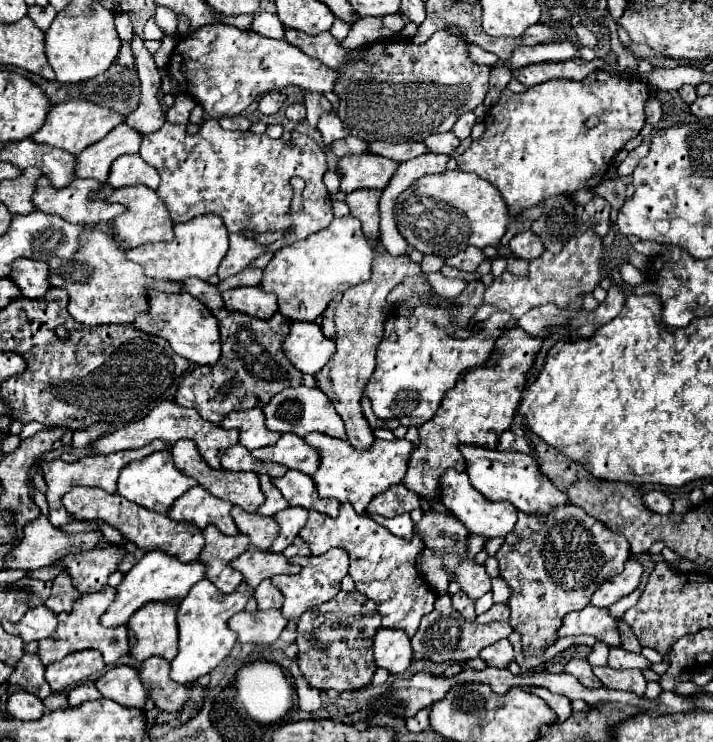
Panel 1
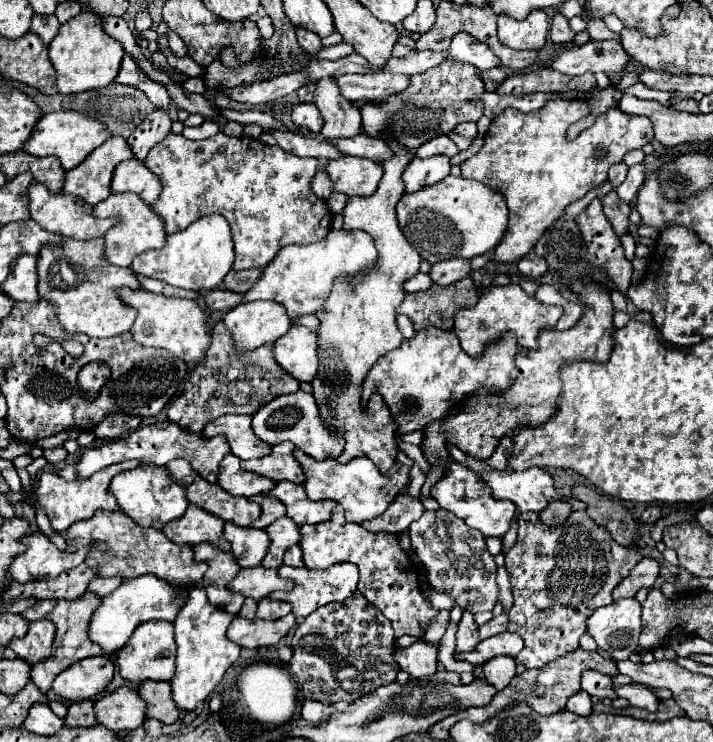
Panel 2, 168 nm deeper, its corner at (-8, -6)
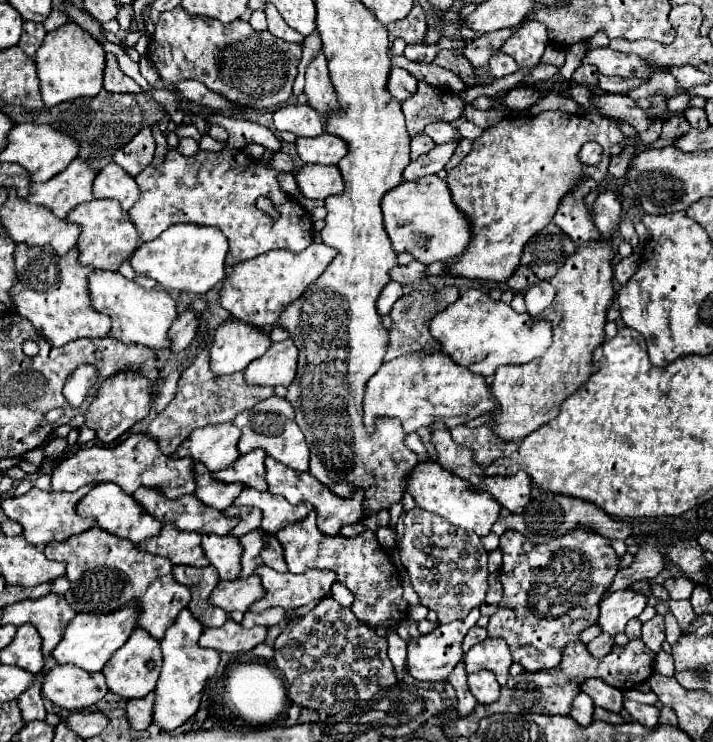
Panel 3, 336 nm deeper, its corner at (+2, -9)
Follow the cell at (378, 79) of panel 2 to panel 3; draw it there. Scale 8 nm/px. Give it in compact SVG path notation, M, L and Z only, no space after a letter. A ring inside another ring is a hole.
M392 67L390 79L388 79L388 91L394 95L394 99L404 101L412 97L416 93L416 87L418 87L418 79L414 79L408 71L400 67Z

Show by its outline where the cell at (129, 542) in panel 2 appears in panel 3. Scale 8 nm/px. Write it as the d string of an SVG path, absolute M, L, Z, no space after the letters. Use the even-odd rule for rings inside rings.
M92 527L90 531L74 535L74 539L62 543L48 543L44 555L48 559L64 559L66 577L70 579L70 589L64 597L76 613L110 613L128 601L136 601L140 611L136 627L142 627L158 641L174 623L178 613L190 603L190 587L174 583L170 561L140 551L136 545L126 543L126 539L106 535L100 527Z

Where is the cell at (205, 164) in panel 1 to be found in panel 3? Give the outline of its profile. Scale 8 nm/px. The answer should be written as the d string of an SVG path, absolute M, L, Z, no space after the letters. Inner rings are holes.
M170 149L160 167L154 169L154 165L148 165L136 177L140 199L128 211L128 217L138 227L142 241L156 239L164 229L176 223L214 225L228 237L230 249L226 265L230 267L272 249L304 251L312 243L312 221L306 209L280 189L276 181L278 171L296 171L286 153L274 153L272 161L262 165L238 149L222 149L218 153L198 151L194 157L184 157ZM258 197L272 201L274 209L280 213L276 221L256 207Z

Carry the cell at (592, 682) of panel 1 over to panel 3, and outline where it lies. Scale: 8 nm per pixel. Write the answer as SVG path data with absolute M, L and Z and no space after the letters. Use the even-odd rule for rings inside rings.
M590 679L590 683L586 683L586 687L582 687L582 691L586 695L592 697L594 705L606 709L606 711L612 711L612 713L620 713L624 707L624 695L622 691L610 687L608 683L602 683L600 679Z

